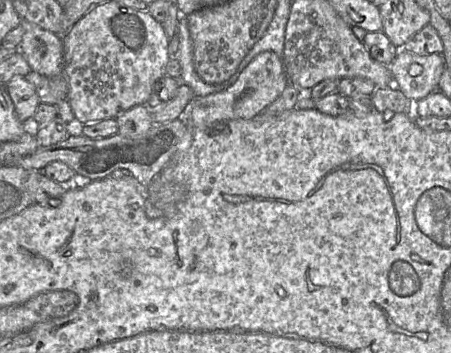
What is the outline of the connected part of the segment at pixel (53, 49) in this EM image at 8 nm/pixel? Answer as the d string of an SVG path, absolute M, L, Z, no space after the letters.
M21 19L23 35L20 53L27 61L31 72L46 77L63 75L63 36L58 36Z

